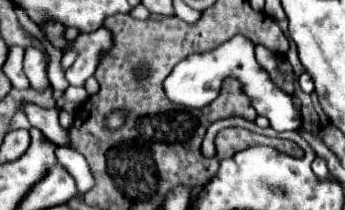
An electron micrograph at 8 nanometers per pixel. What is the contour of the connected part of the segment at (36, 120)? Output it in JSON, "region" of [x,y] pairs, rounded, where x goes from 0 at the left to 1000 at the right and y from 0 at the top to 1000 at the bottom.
{"region":[[[61,486],[61,524],[72,533],[72,552],[84,562],[90,600],[113,610],[148,676],[159,676],[165,695],[194,695],[200,657],[194,657],[194,619],[177,610],[171,590],[171,533],[177,514],[119,514],[96,486]]]}

